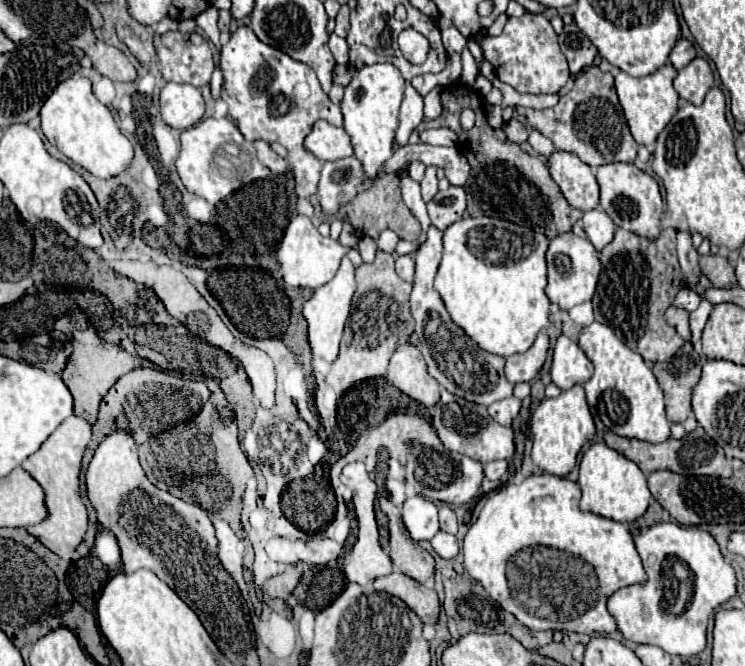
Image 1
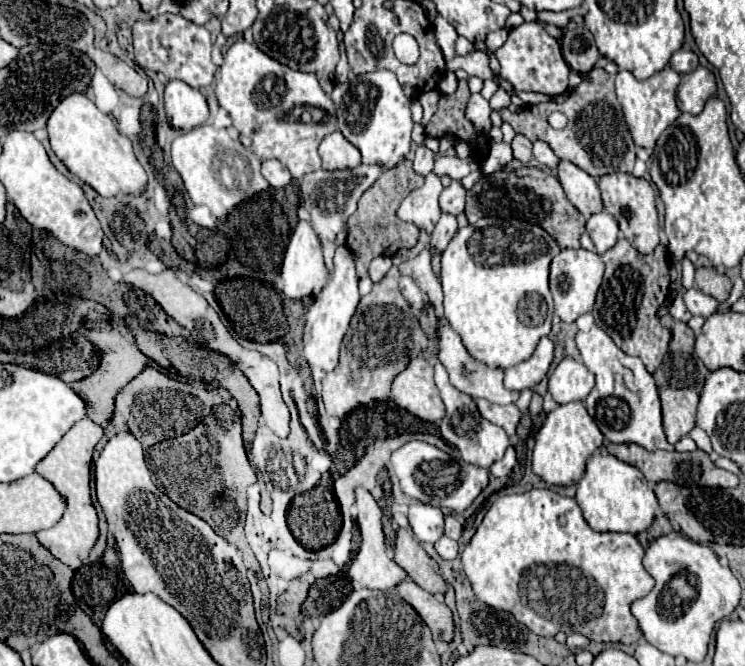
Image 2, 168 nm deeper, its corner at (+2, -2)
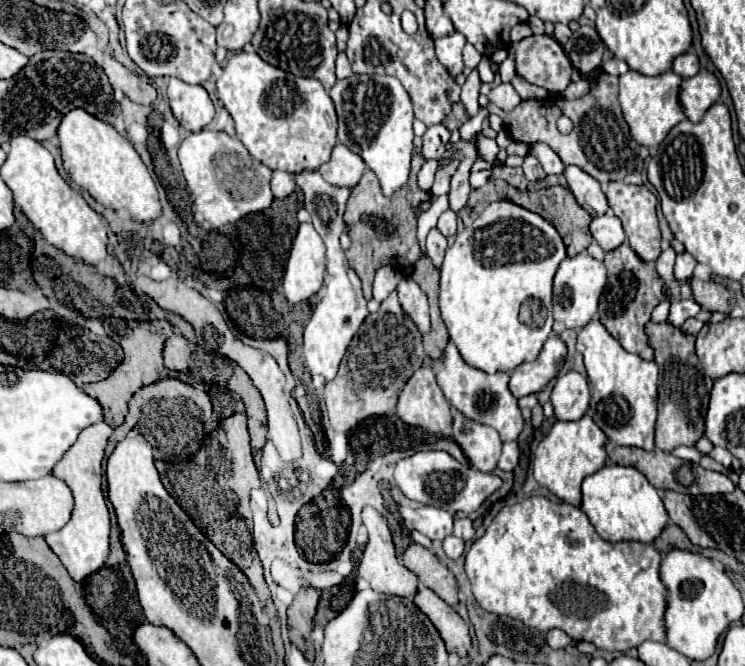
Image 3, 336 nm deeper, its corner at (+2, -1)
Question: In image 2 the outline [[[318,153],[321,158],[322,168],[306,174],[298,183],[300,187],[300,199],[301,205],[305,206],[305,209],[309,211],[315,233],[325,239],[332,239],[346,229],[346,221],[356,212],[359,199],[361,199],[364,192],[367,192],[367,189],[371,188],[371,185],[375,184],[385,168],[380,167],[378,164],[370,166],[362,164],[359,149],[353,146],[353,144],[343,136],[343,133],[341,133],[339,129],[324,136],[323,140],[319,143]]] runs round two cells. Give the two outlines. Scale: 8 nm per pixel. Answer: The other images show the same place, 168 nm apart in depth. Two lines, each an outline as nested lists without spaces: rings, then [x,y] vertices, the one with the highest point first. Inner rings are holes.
[[[338,130],[324,136],[318,146],[321,166],[325,170],[355,168],[361,164],[359,149]]]
[[[359,164],[355,168],[343,170],[325,170],[320,168],[305,175],[298,183],[301,205],[309,211],[315,233],[325,239],[332,239],[346,229],[346,221],[356,212],[359,199],[371,185],[380,178],[384,167],[378,164]]]

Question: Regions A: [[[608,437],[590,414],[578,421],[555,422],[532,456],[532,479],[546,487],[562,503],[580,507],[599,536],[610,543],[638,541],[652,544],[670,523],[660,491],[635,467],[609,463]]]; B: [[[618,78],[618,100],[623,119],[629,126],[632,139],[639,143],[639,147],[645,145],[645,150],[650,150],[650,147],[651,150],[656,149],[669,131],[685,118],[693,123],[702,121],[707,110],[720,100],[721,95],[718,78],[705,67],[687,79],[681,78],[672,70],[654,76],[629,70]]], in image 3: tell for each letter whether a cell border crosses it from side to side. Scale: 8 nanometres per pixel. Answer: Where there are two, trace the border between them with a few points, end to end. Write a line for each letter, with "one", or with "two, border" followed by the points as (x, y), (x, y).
A: two, border (608, 463), (589, 474), (582, 481), (580, 506)
B: two, border (683, 79), (679, 86), (678, 98), (686, 117)

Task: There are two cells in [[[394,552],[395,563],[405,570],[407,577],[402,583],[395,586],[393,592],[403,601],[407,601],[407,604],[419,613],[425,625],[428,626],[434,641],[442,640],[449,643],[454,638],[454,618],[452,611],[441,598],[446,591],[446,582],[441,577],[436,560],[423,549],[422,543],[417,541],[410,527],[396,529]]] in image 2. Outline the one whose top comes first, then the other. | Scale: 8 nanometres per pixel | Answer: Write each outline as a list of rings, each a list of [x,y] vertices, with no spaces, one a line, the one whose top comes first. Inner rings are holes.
[[[397,528],[395,537],[395,563],[405,570],[407,577],[433,595],[442,597],[446,582],[441,577],[436,560],[423,549],[409,528]]]
[[[409,577],[397,584],[393,592],[403,601],[407,601],[407,604],[419,613],[425,625],[428,626],[434,641],[442,640],[449,643],[454,638],[453,613],[441,597],[423,590]]]

